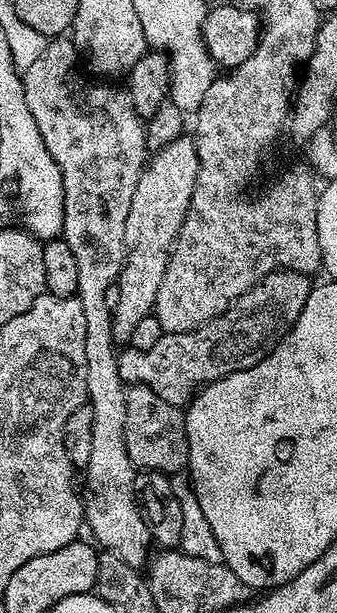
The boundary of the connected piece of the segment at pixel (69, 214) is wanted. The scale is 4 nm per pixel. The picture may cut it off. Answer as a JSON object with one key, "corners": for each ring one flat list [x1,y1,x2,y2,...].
{"corners":[[60,36,52,38,48,41,45,52,41,53,41,56,37,56,37,60,33,60,33,64,29,64,27,70,22,71,21,77,23,79,23,91,25,92,25,104,29,104,29,112,33,112,33,120,37,120,37,132,41,132,41,140,45,140,45,148,49,148,49,156,53,156,57,168,61,172,61,180,63,181,63,233,61,237,67,241,69,248,73,248,73,256,77,259,77,288,79,289,77,297,81,304,81,308,85,308,85,360,87,361,85,380,87,381,87,402,93,408,93,449,89,455,89,464,85,467,85,474,87,474,87,494,85,490,85,526,88,531,91,529,92,536,90,535,90,537,94,539,100,547,103,545,102,549,106,551,106,553,121,556,121,560,125,560,125,564,143,568,148,565,149,555,152,553,151,546,153,547,153,539,151,533,147,531,147,525,145,524,143,515,139,512,139,504,135,500,135,475,137,473,137,468,132,464,129,460,129,456,125,452,125,400,127,399,127,392,125,383,119,376,119,355,117,353,117,343,113,336,113,328,111,327,111,311,113,306,109,301,109,295,112,293,113,287,118,283,119,274,123,271,123,262,127,259,125,220,129,220,129,204,133,204,133,192,137,192,137,180,141,176,143,167,149,158,147,132,144,119,137,116,137,112,133,108,133,100,129,96,127,89,122,85,106,86,106,84,103,83,106,81,103,80,95,80,99,82,90,82,90,80,79,71,79,62,81,63,80,51,70,37]]}

